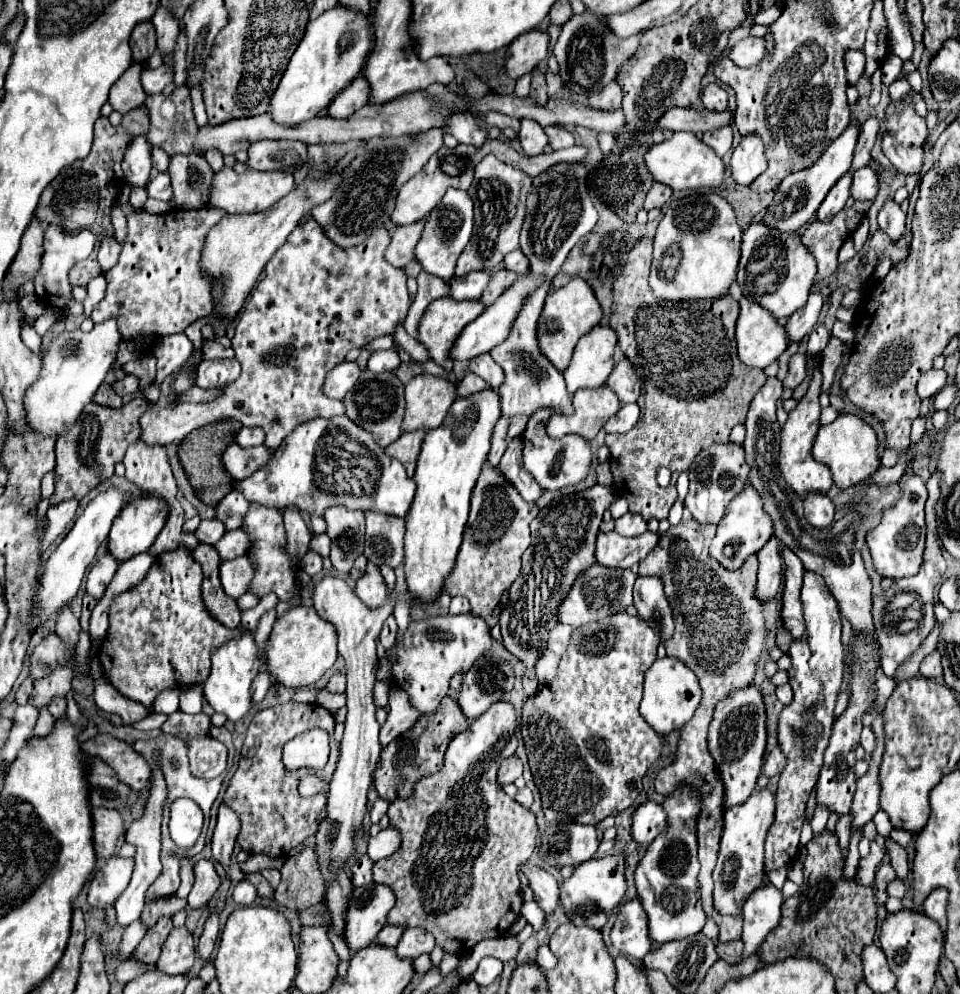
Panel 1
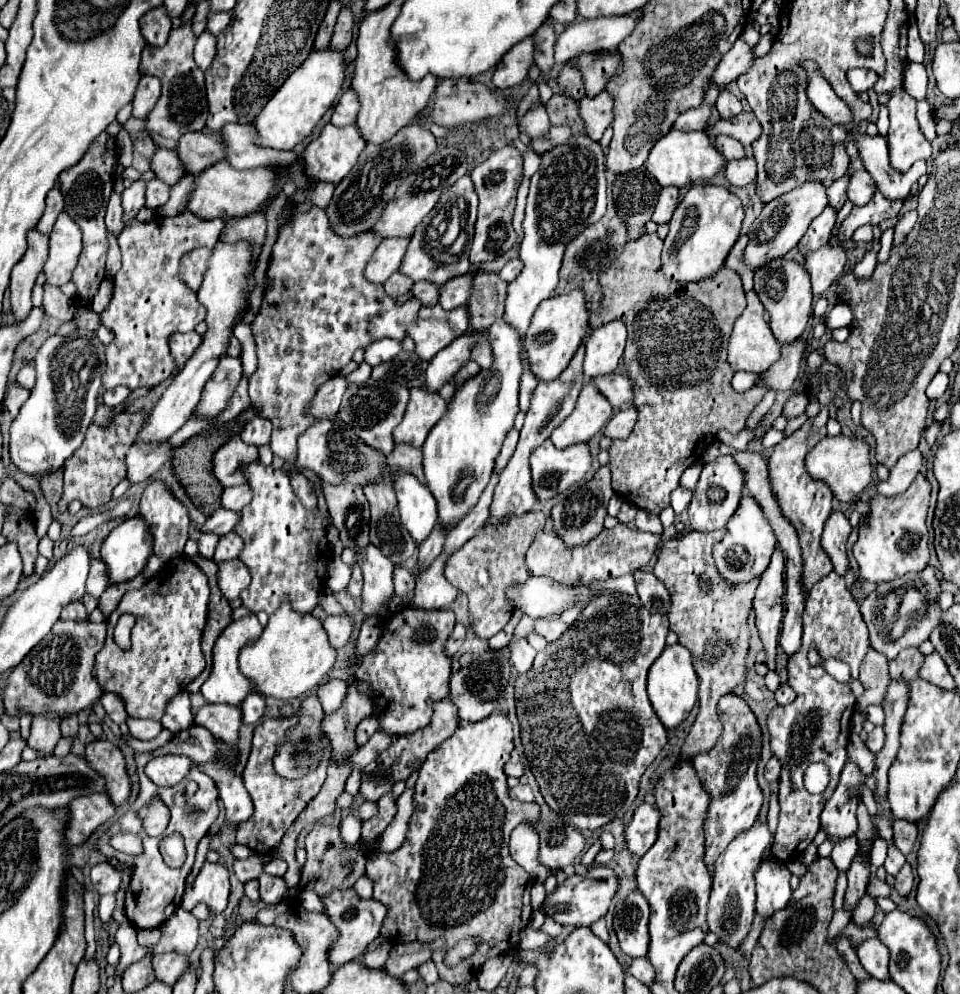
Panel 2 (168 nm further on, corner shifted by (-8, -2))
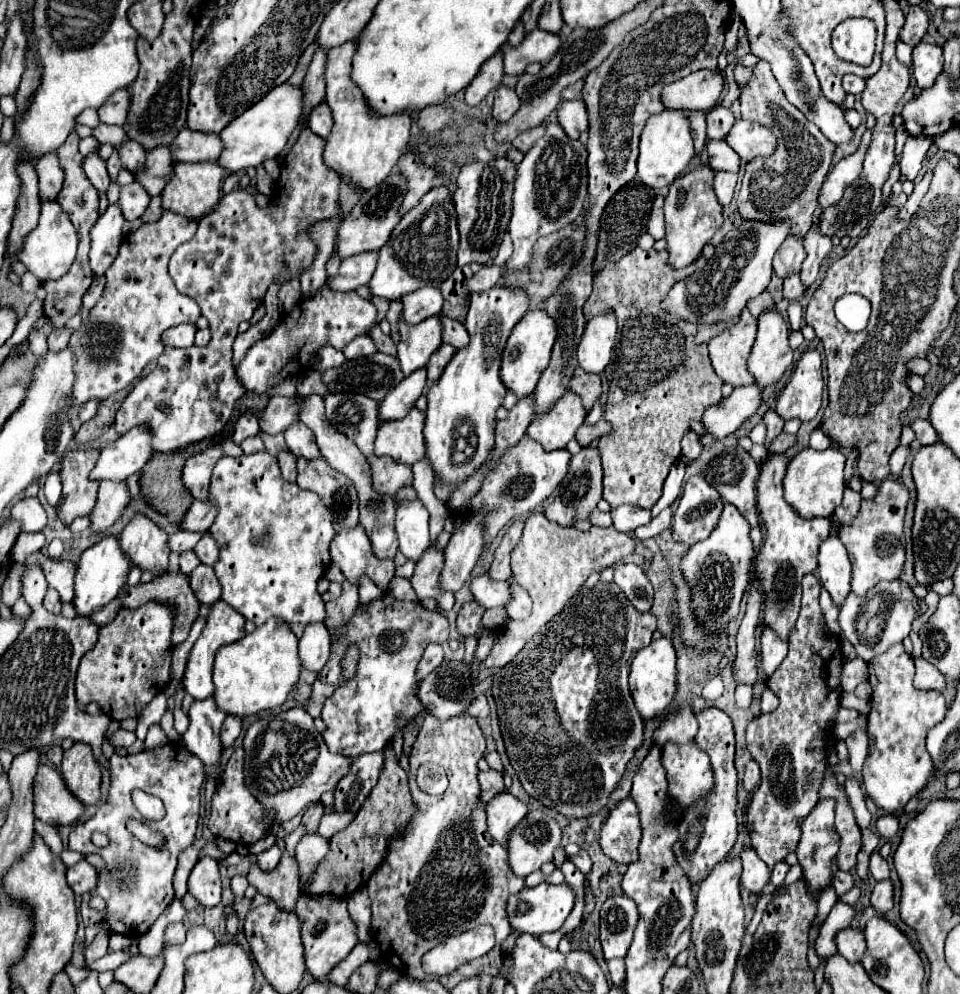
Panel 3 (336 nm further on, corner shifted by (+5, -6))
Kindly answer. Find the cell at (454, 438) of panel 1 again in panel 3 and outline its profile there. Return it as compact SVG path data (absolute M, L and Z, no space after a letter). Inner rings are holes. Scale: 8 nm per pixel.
M491 287L471 295L465 327L471 343L459 349L441 379L429 389L427 419L425 419L425 447L427 461L433 469L435 481L445 485L461 485L485 461L495 439L497 409L503 405L507 387L501 383L501 353L511 329L529 309L529 295L513 287Z

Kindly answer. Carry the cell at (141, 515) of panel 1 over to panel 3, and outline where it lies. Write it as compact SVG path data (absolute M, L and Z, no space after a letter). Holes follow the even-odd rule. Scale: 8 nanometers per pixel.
M107 535L99 543L95 543L93 547L85 549L79 563L77 563L77 573L75 573L75 599L73 599L73 605L75 605L77 613L83 615L83 617L89 617L95 609L99 609L105 603L113 601L123 591L131 567L133 565L129 561L129 557L125 557L125 553L121 551L121 545L119 545L117 537Z

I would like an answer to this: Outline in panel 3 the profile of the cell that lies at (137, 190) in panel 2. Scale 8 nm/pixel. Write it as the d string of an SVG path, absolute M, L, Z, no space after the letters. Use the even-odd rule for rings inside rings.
M111 203L101 219L97 219L91 229L91 269L95 275L105 275L113 259L117 257L121 239L123 239L123 223L119 203Z

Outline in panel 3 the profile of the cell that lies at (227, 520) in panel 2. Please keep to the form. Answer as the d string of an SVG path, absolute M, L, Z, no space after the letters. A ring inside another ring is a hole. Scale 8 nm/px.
M177 531L169 537L169 547L171 551L177 551L177 553L183 553L183 551L189 551L195 547L195 543L203 537L203 533L191 533L191 531Z

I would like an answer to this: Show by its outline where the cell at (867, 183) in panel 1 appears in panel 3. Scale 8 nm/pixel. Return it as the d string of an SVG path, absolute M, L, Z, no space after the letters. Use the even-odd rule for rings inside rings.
M867 129L862 136L857 153L841 159L831 169L825 183L821 185L821 193L819 193L819 203L823 209L837 205L841 201L841 195L845 193L845 189L857 181L857 175L861 175L863 159L871 142L871 137L872 130Z

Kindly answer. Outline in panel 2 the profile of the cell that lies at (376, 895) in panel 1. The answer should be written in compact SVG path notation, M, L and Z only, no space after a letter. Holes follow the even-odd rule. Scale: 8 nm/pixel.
M352 887L350 889L332 889L328 895L322 897L322 903L324 903L324 911L326 911L328 919L338 929L338 939L330 945L330 951L328 951L330 965L340 967L344 963L358 959L370 947L370 943L380 935L382 919L386 917L386 907L382 907L382 903L376 903L376 899L358 897Z

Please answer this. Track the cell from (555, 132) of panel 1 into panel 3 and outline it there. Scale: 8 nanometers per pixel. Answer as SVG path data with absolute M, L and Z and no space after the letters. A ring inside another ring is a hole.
M541 125L541 127L535 127L535 129L529 129L529 131L521 133L521 135L517 135L517 139L513 139L511 143L513 143L513 147L519 149L521 153L527 153L529 147L533 147L533 143L535 143L537 139L541 139L541 135L545 135L545 127L543 127L543 125Z

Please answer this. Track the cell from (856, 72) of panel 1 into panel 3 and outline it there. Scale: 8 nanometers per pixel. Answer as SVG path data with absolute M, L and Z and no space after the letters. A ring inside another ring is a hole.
M845 75L845 77L843 77L843 89L845 89L847 93L859 95L859 93L863 93L863 89L865 89L865 79L863 79L863 77L857 77L857 75Z

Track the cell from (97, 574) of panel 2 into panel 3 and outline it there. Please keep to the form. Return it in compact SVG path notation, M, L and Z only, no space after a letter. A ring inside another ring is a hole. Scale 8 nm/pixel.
M41 551L33 553L29 557L29 561L39 561L41 563L49 587L59 591L63 603L73 599L73 595L75 595L73 579L75 579L75 569L77 569L77 565L73 561L53 561L53 559L45 557Z

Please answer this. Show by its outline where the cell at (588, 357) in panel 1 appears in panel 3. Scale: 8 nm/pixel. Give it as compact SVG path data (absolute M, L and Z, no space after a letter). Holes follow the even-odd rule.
M613 313L597 315L591 321L587 321L583 339L577 347L579 367L587 373L603 373L605 365L611 359L611 349L617 335L617 321L613 319Z

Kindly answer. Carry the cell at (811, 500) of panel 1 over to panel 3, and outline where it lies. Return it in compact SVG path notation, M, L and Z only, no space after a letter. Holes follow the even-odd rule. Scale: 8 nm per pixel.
M829 535L825 541L821 541L817 561L821 585L829 591L831 599L841 605L851 591L851 563L845 545L837 539L837 535Z

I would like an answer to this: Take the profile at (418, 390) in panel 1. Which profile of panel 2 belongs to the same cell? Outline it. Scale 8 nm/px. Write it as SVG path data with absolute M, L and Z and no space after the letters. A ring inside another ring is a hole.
M422 387L410 391L410 401L402 423L394 429L394 443L422 447L430 429L446 413L446 401L438 393L426 393Z

